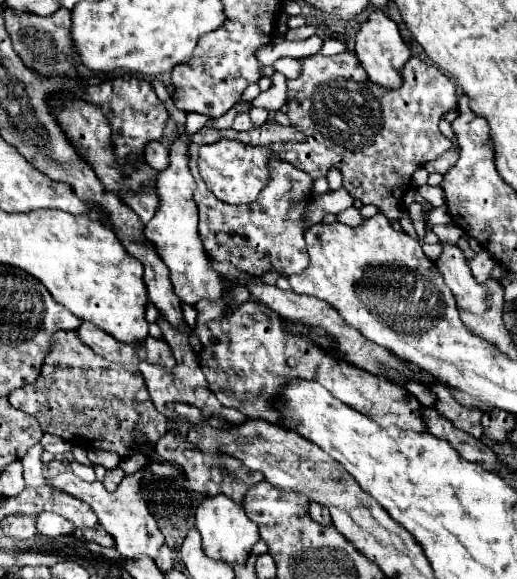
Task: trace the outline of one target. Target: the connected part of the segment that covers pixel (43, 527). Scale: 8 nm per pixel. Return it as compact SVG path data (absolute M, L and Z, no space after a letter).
M41 513L37 515L37 533L43 537L59 537L59 535L69 535L75 527L67 519L55 513Z

